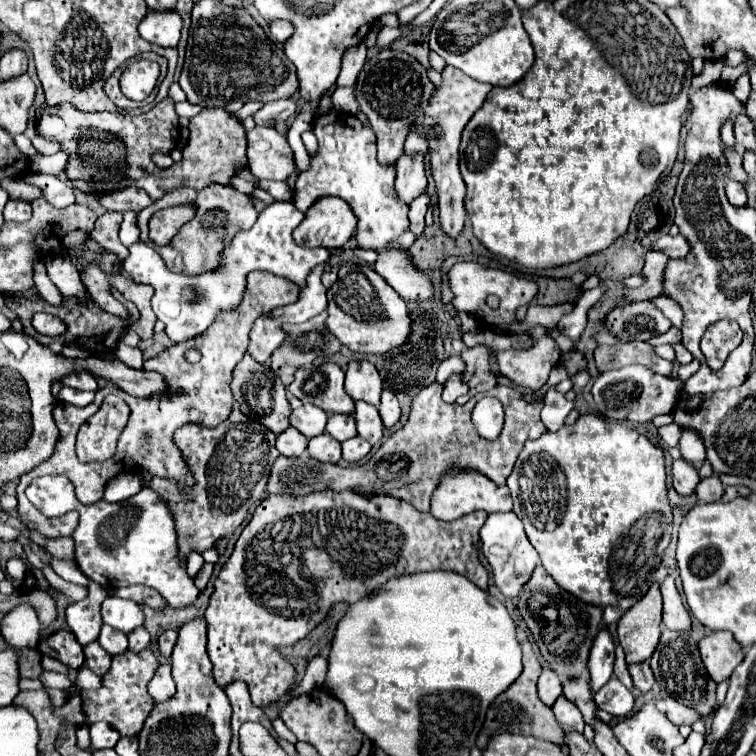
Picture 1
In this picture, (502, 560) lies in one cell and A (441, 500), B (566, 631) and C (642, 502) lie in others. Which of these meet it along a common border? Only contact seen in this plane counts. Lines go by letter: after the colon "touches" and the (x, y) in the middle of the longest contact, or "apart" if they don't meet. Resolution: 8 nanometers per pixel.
A: touches (499, 512)
B: touches (525, 583)
C: touches (526, 536)

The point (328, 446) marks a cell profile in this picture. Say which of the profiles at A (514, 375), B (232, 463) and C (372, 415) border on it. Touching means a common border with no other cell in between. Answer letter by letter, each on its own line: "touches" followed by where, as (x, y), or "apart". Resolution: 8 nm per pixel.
A: apart
B: apart
C: apart

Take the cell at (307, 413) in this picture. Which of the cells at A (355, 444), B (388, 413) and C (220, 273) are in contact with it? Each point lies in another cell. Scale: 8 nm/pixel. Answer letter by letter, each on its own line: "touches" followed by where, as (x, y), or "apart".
A: apart
B: apart
C: apart

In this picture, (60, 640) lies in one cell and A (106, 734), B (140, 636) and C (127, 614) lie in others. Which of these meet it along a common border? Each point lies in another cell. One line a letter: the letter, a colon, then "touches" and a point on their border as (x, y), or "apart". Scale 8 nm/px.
A: apart
B: apart
C: apart

